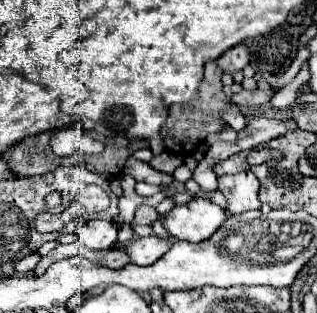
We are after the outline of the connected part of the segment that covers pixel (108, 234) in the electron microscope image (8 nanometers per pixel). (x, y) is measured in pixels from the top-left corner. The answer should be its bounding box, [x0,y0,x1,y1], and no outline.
[78,219,118,249]

